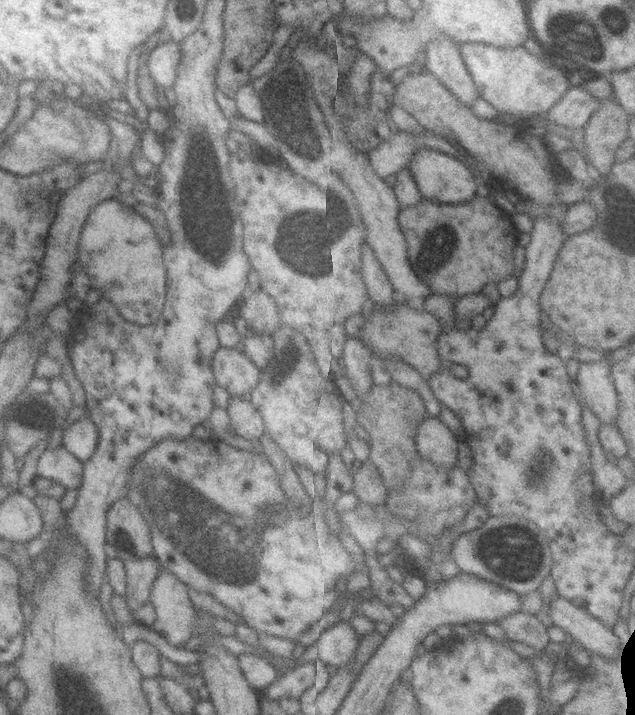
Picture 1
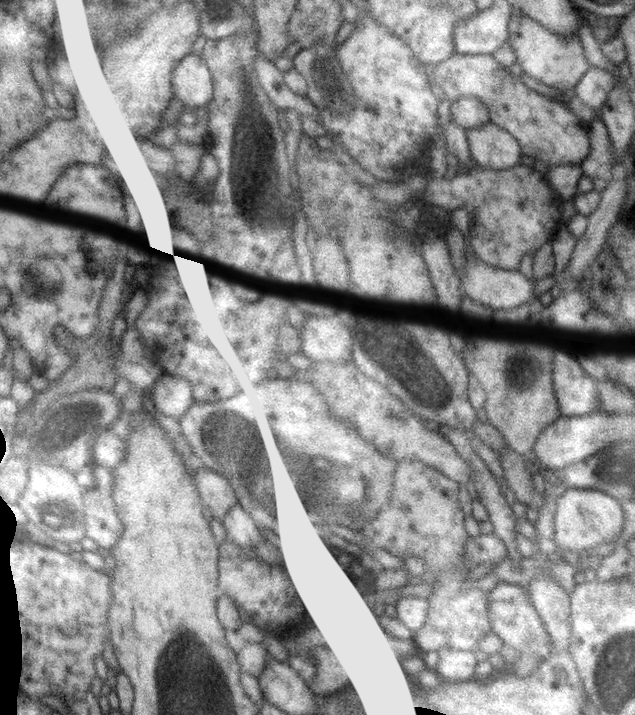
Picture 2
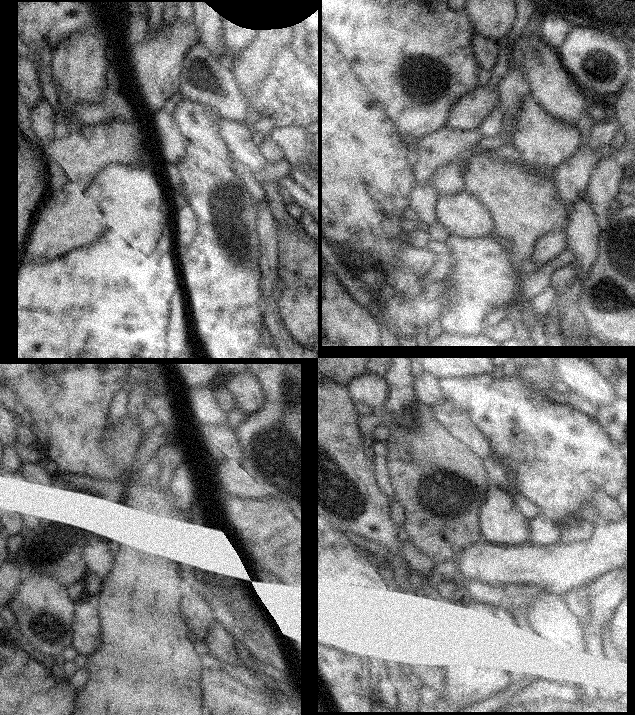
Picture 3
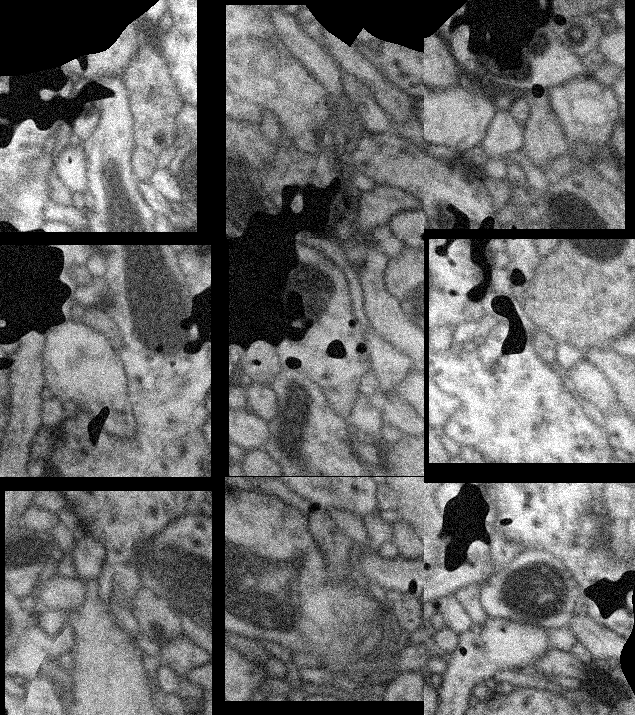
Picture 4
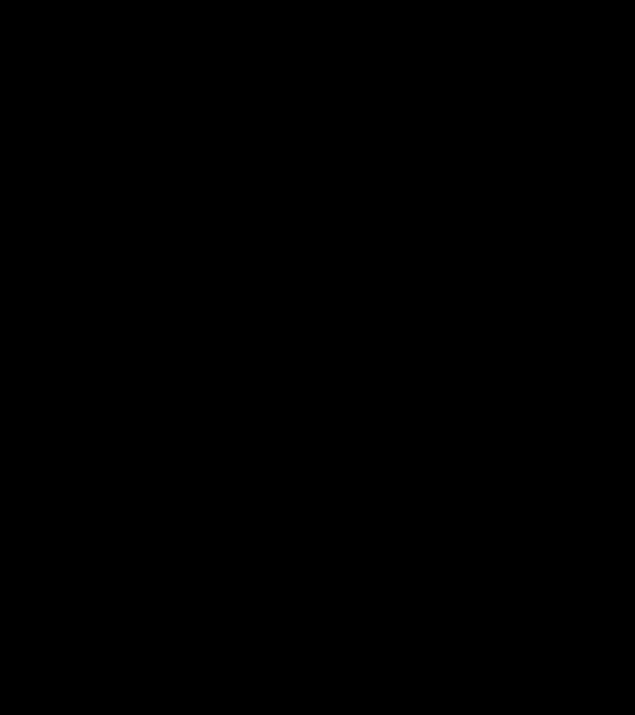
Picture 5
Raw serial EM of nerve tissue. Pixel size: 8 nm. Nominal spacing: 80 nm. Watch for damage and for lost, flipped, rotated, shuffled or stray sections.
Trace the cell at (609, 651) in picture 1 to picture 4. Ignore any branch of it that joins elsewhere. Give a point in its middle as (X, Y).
(601, 644)

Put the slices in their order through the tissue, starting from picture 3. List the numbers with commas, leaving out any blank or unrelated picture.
3, 2, 4, 1

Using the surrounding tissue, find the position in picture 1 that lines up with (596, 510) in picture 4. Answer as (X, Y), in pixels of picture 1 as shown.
(581, 483)

